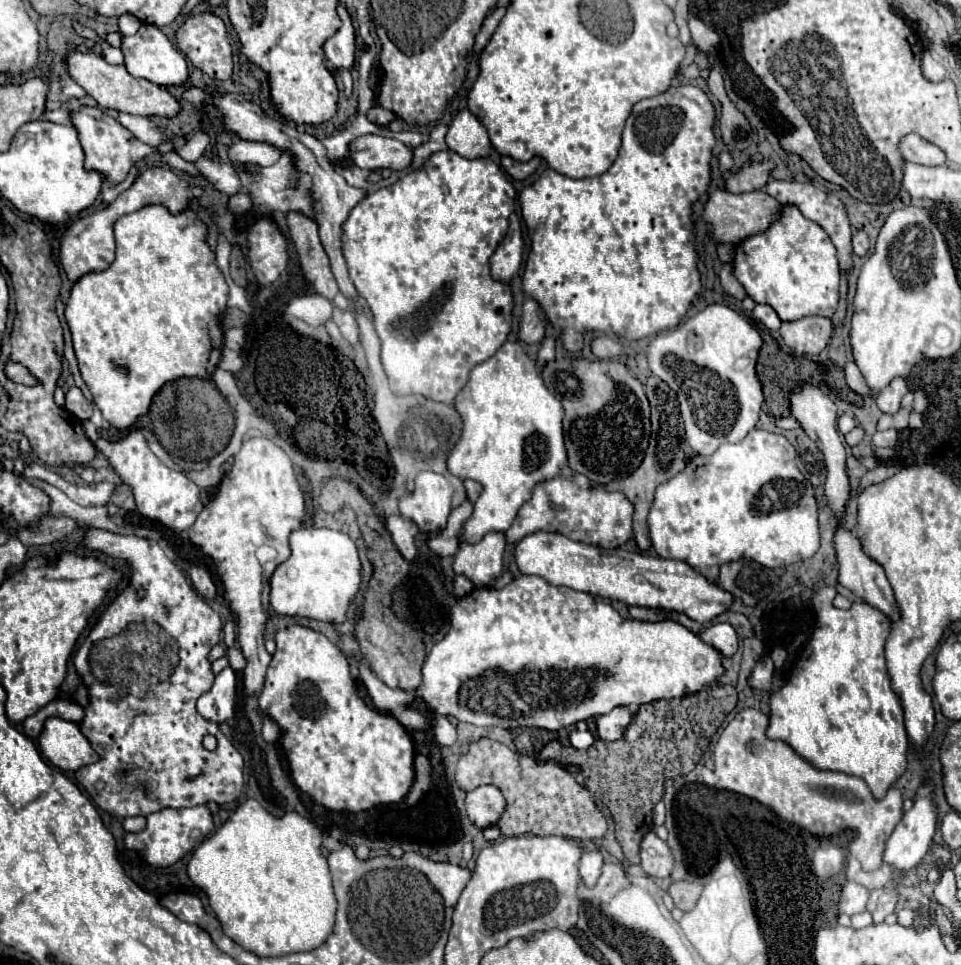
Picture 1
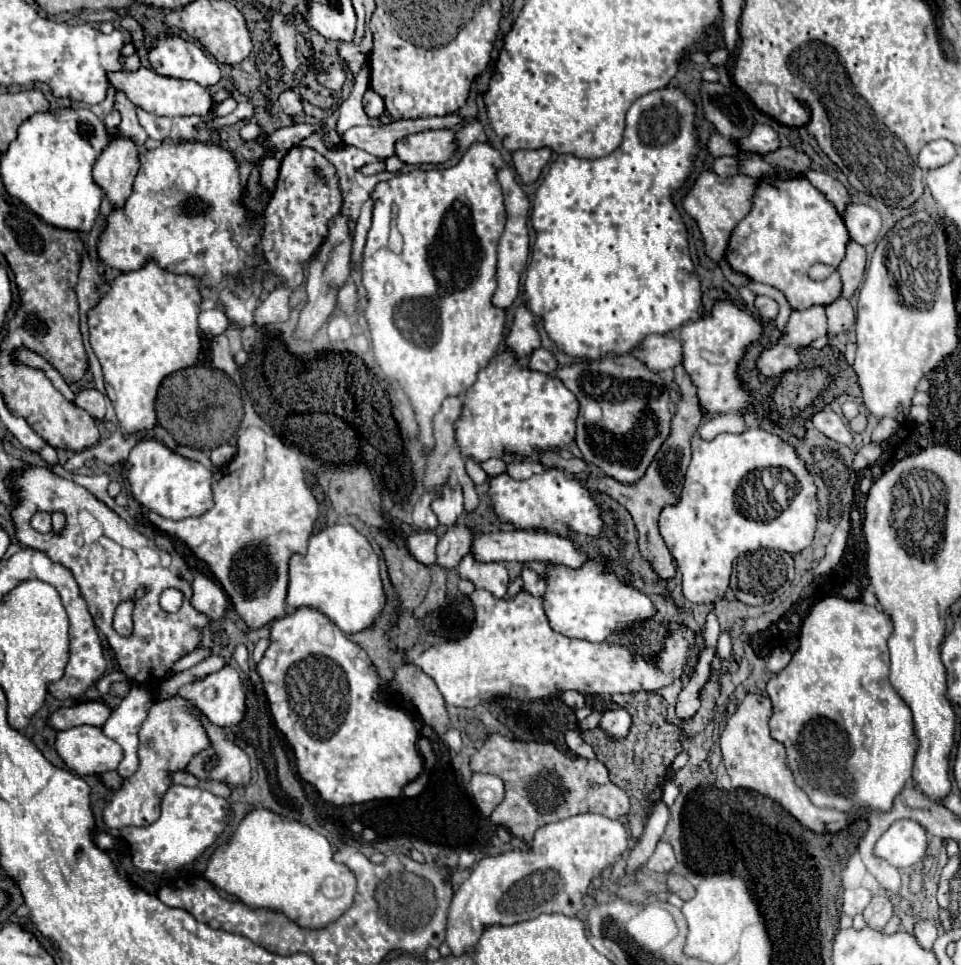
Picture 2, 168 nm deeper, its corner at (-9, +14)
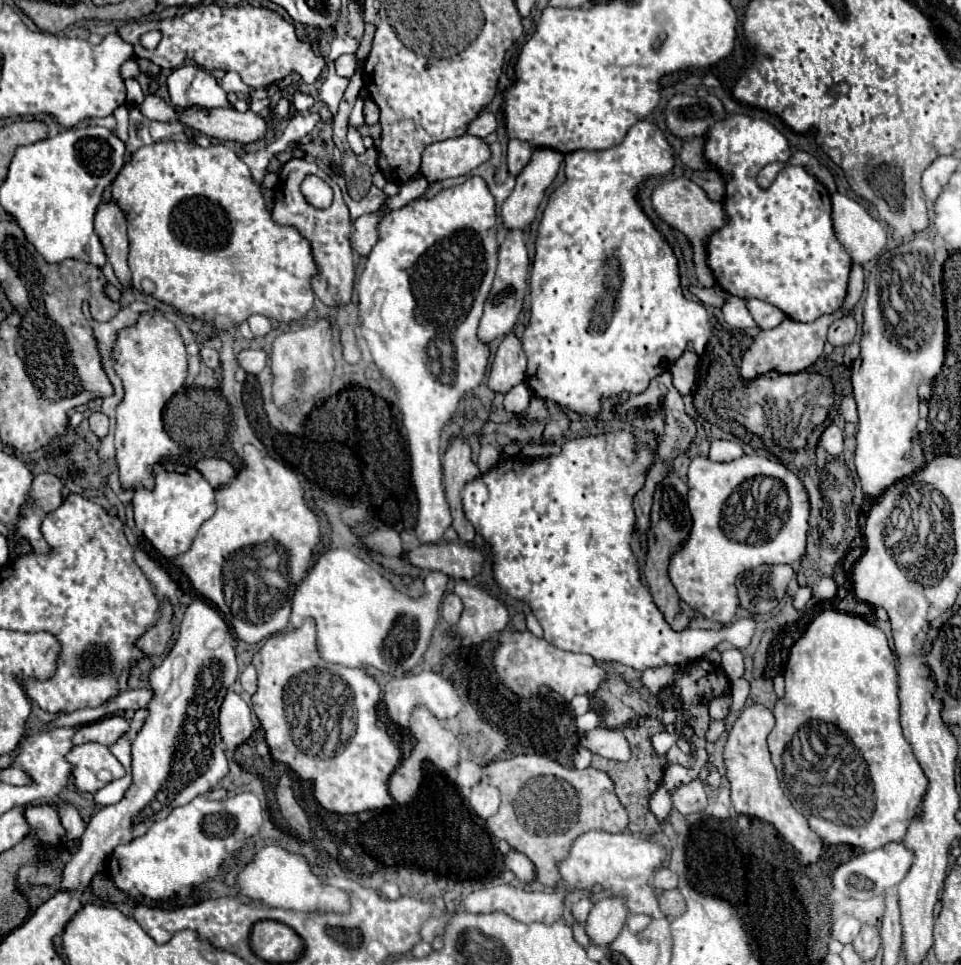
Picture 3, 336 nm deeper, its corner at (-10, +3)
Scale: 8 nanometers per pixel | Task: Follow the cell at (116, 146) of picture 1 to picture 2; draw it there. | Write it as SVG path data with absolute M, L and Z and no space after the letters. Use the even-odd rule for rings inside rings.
M128 136L110 138L110 144L94 164L94 182L102 188L112 208L122 208L122 204L128 200L136 172L136 142Z

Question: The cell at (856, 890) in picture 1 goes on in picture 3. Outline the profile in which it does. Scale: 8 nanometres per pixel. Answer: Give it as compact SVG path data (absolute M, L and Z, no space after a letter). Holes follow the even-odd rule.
M841 915L839 919L835 919L831 931L833 931L833 939L837 939L841 943L851 943L857 937L859 929L861 929L859 919L855 919L851 915Z

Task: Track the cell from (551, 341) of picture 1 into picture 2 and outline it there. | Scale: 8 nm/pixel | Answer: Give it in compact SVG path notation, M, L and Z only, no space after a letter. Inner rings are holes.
M538 348L538 350L532 352L530 362L528 362L528 368L530 370L536 370L536 372L548 374L548 372L554 372L556 370L556 360L554 360L554 356L552 356L550 350Z

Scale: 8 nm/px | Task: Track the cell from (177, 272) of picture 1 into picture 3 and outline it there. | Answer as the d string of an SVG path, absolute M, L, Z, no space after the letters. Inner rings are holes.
M159 311L139 313L135 325L125 327L117 333L117 341L111 351L115 373L123 381L123 399L117 405L117 427L115 427L115 449L117 465L123 487L153 487L149 467L165 457L181 455L181 447L165 433L161 413L165 403L187 379L187 349L179 327L171 323Z

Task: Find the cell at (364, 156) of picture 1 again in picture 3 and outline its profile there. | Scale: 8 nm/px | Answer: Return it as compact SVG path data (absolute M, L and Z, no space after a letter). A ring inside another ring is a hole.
M473 135L431 143L421 155L421 175L433 183L439 179L467 175L489 159L489 145Z

